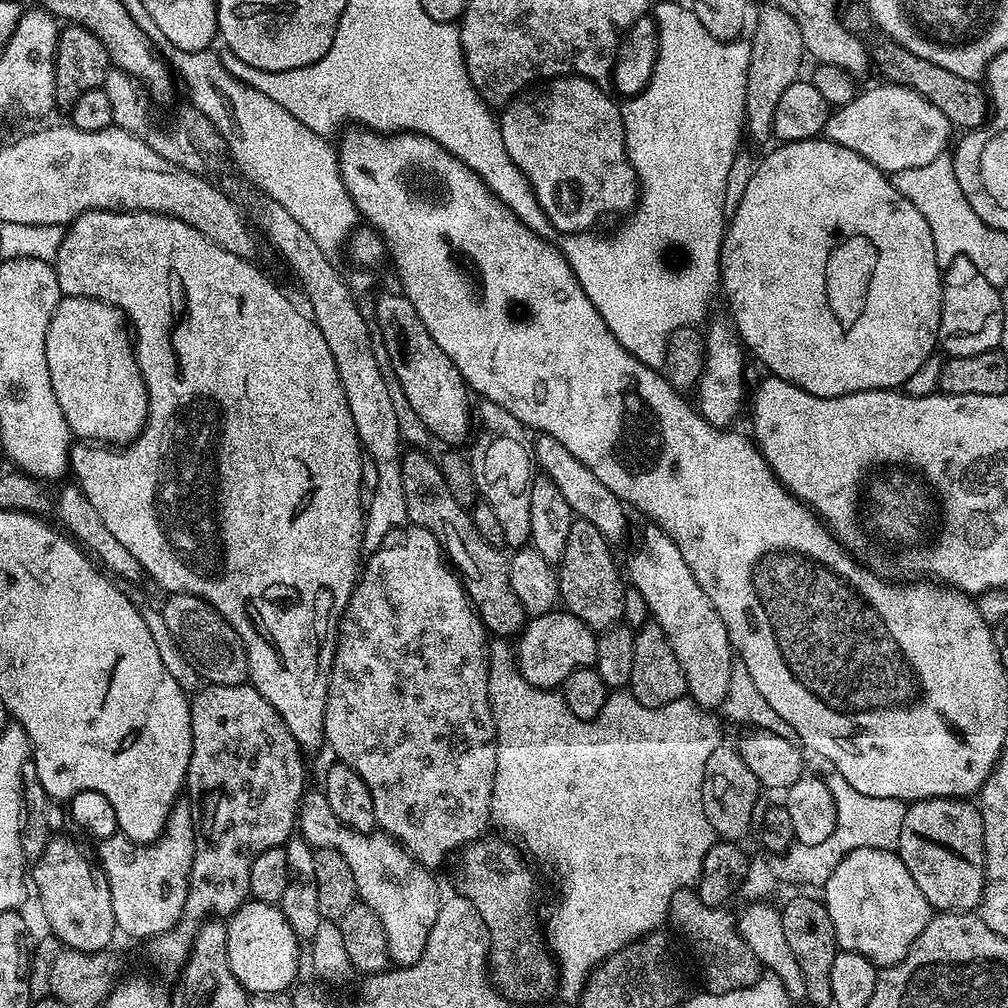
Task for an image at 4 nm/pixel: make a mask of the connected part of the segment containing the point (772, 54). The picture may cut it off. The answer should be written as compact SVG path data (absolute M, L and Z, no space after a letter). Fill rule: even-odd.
M769 6L756 16L756 33L750 36L752 45L752 61L748 67L746 82L746 102L744 103L744 119L746 132L756 140L773 139L772 123L774 109L782 99L782 93L801 79L800 63L806 60L802 30L798 30L798 22L784 8Z

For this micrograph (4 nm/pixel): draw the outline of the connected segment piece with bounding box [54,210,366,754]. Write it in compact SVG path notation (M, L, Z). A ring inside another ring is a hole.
M99 210L83 212L76 220L67 225L54 263L60 291L64 296L84 296L86 299L100 300L102 303L111 304L127 317L130 321L131 331L134 333L137 365L141 370L145 389L148 391L148 416L139 436L133 442L123 446L89 446L84 442L73 443L70 448L70 472L71 475L76 475L75 483L90 500L94 510L98 510L98 518L102 518L106 530L110 530L110 534L114 534L114 538L118 538L118 542L122 542L122 546L126 546L126 550L130 550L130 554L134 554L134 558L138 558L138 562L144 567L144 575L149 581L152 579L154 583L161 584L166 590L165 593L168 594L188 592L192 596L202 598L210 606L214 606L214 610L218 610L218 614L222 614L222 618L226 618L226 622L230 622L230 626L234 626L234 630L246 650L248 680L252 687L258 690L258 694L262 694L262 698L266 698L266 702L270 702L270 706L274 706L274 710L278 710L282 722L286 722L286 730L290 730L290 734L294 734L294 742L298 742L301 753L309 754L308 752L318 751L320 747L323 749L326 744L324 719L326 718L326 698L332 673L332 659L336 653L336 634L340 626L340 618L344 615L344 607L347 606L348 599L352 597L352 592L356 588L357 579L362 571L360 552L362 553L364 542L364 514L366 511L360 494L362 449L358 434L354 430L354 418L350 418L350 406L346 406L346 394L342 390L342 382L338 378L338 366L334 362L334 354L330 354L330 346L326 346L326 338L322 338L322 330L318 330L316 321L307 311L299 312L288 301L287 294L266 273L259 272L252 263L251 259L238 254L230 254L230 250L222 250L222 246L210 242L210 238L206 238L198 230L194 230L194 226L176 220L173 216L163 216L157 212L101 212Z

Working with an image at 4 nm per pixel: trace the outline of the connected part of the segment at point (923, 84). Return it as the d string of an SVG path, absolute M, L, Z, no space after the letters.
M883 39L882 44L871 47L870 58L874 68L883 75L887 83L902 85L904 88L914 89L920 96L926 98L932 105L937 106L948 122L953 126L962 126L961 129L971 130L979 128L988 118L990 104L985 89L975 80L961 78L942 66L918 58L914 53L906 50L897 41Z

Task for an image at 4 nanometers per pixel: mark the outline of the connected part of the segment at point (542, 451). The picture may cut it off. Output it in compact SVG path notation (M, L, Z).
M537 435L534 440L534 460L539 471L548 476L554 486L558 486L562 498L570 502L573 517L590 522L590 526L598 526L598 530L602 530L602 534L610 542L623 538L624 531L628 528L628 520L624 517L624 501L619 500L610 490L606 490L606 486L598 482L598 474L593 474L586 466L582 466L582 462L578 462L578 458L574 458L574 454L570 454L570 450L566 450L566 446L558 442L558 438Z

